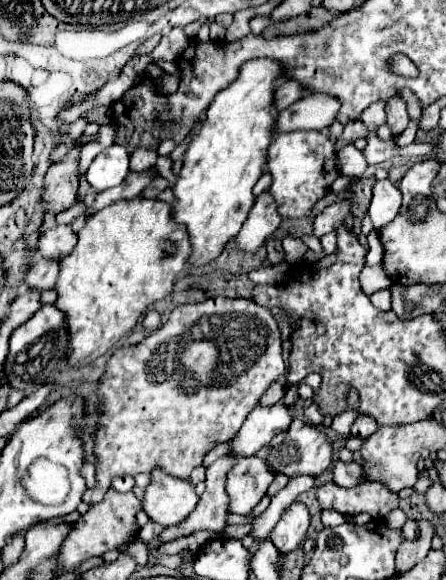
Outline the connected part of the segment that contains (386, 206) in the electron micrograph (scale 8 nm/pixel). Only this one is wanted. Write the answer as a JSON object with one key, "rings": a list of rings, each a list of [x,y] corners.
{"rings":[[[389,179],[377,181],[373,187],[373,199],[369,205],[369,217],[373,221],[373,227],[381,229],[389,221],[393,221],[399,207],[401,207],[399,187],[395,183],[391,183]]]}

